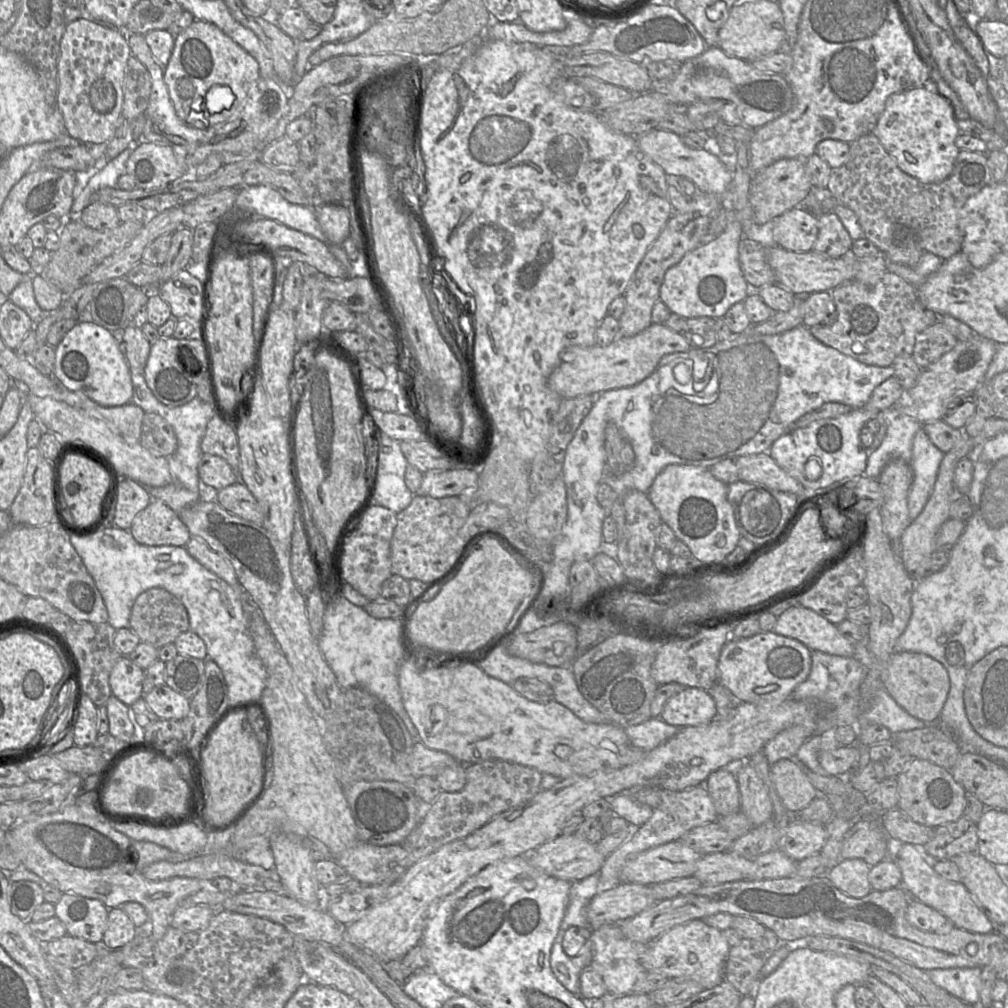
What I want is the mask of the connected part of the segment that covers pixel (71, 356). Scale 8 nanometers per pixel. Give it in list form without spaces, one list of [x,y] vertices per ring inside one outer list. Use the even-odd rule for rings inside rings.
[[[79,321],[55,347],[53,377],[61,385],[83,394],[104,407],[116,407],[131,402],[133,385],[131,370],[125,355],[111,331],[93,321]]]

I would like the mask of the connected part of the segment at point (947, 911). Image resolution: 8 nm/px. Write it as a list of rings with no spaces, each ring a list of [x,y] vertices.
[[[901,843],[896,855],[896,863],[902,873],[902,884],[915,899],[936,909],[957,927],[975,933],[991,933],[996,925],[974,901],[972,895],[961,881],[950,881],[938,874],[932,861],[923,853],[922,847],[910,843]]]

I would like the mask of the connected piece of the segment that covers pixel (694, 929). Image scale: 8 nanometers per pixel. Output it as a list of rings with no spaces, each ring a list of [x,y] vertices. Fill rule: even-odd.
[[[697,919],[671,928],[649,944],[642,965],[646,972],[659,973],[668,979],[690,978],[704,989],[710,989],[724,980],[730,948],[722,931],[707,925],[703,919]]]

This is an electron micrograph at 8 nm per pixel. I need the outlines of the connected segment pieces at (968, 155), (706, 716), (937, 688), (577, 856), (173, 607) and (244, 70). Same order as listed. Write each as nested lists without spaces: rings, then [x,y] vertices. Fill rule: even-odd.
[[[873,131],[859,137],[849,146],[849,159],[842,166],[831,170],[826,193],[834,197],[839,205],[848,207],[856,214],[865,238],[871,241],[881,254],[885,254],[894,244],[899,227],[909,230],[923,252],[948,259],[960,251],[962,234],[958,226],[959,212],[969,197],[993,183],[985,153],[960,150],[954,168],[945,180],[939,183],[922,183],[897,166]]]
[[[685,687],[666,701],[660,718],[682,728],[707,724],[716,717],[716,713],[716,703],[707,690]]]
[[[894,652],[890,657],[887,668],[882,671],[882,681],[889,695],[911,716],[926,722],[926,724],[938,721],[950,689],[948,672],[940,662],[922,653]]]
[[[575,834],[560,835],[550,840],[528,856],[529,862],[544,874],[575,882],[599,873],[606,857]]]
[[[151,588],[141,593],[132,606],[129,628],[140,642],[157,649],[175,642],[177,637],[189,630],[189,618],[185,606],[174,595],[163,588]]]
[[[195,20],[175,36],[174,47],[163,78],[177,116],[187,125],[206,129],[228,121],[244,102],[249,89],[260,78],[257,60],[234,42],[215,24]],[[188,78],[195,91],[203,90],[201,107],[191,108],[191,100],[183,99],[177,92],[178,79]]]

